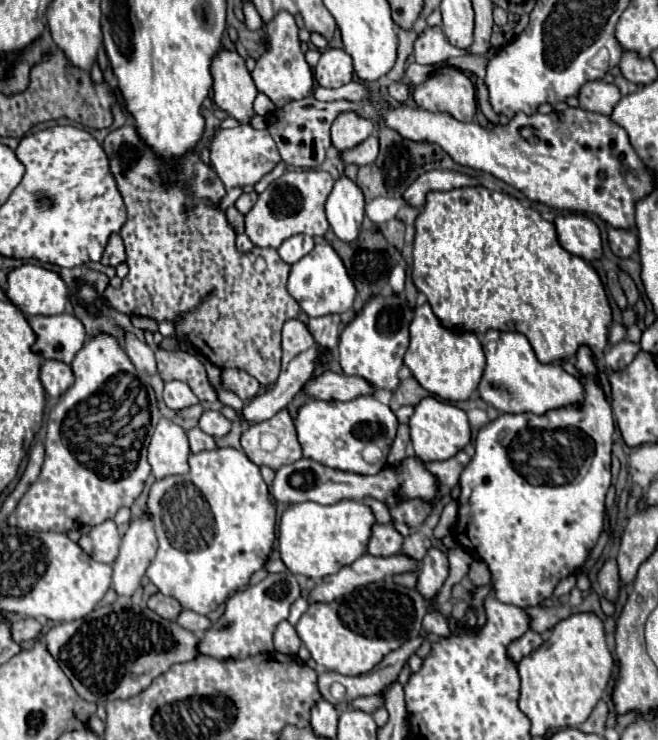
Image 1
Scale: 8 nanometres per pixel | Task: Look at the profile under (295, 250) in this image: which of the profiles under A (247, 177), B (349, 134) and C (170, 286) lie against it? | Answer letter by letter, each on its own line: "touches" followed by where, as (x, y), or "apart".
A: apart
B: apart
C: touches (281, 258)

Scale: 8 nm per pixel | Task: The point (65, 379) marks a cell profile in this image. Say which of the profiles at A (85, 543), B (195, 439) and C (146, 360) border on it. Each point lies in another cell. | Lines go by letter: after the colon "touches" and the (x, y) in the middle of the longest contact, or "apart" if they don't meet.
A: apart
B: apart
C: apart

